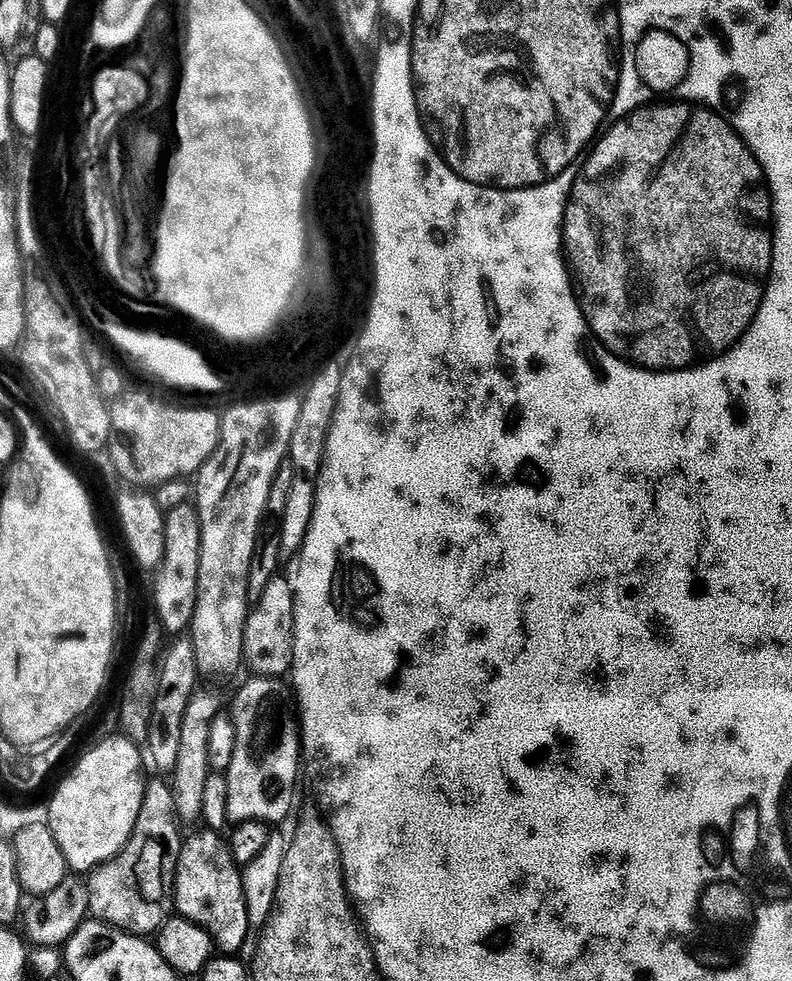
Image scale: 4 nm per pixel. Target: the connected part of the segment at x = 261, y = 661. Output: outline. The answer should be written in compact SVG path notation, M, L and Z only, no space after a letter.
M273 575L268 581L262 598L251 605L248 621L244 627L243 663L253 668L260 678L289 675L292 667L292 639L294 638L294 602L296 589L293 581L284 576Z

